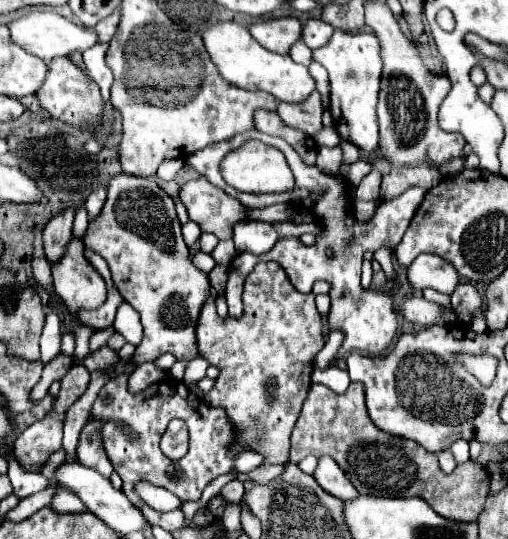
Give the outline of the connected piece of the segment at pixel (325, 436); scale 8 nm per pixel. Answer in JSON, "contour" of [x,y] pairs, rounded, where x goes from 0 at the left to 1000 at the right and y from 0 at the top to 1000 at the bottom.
{"contour":[[[695,709],[679,731],[663,735],[636,712],[616,712],[596,750],[593,772],[573,809],[573,853],[585,861],[604,842],[656,846],[707,917],[758,924],[833,924],[864,957],[900,968],[939,968],[963,913],[959,872],[923,853],[904,861],[888,879],[872,879],[860,842],[841,839],[821,820],[742,798],[722,772],[715,716]]]}

